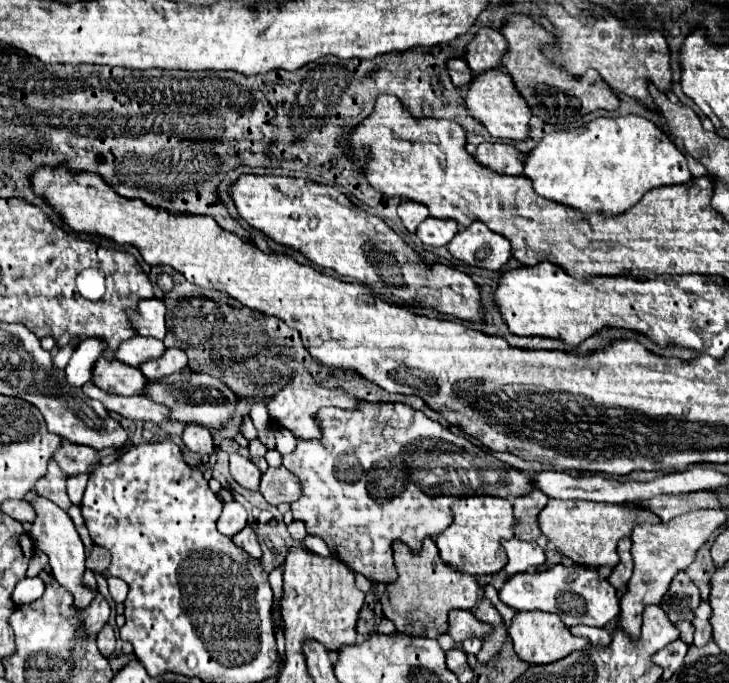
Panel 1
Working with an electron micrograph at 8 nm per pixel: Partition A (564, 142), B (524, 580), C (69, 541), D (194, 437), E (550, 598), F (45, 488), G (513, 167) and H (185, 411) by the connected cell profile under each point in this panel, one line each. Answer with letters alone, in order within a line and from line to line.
A
B E
C
D
F
G
H

